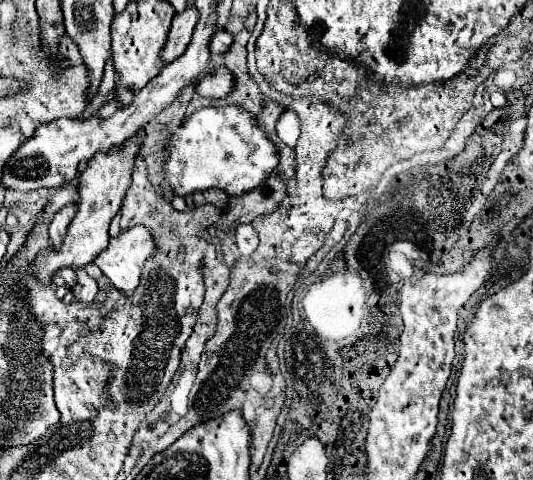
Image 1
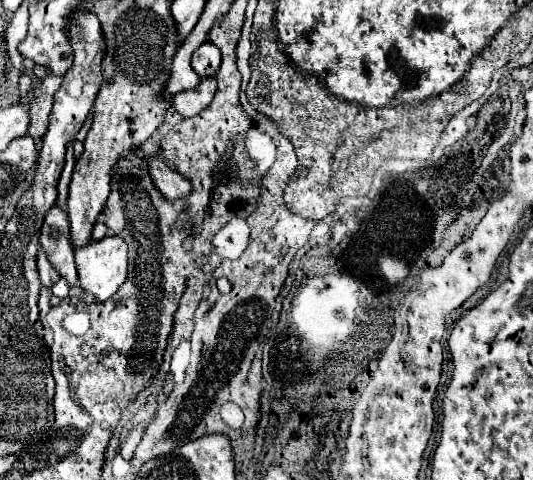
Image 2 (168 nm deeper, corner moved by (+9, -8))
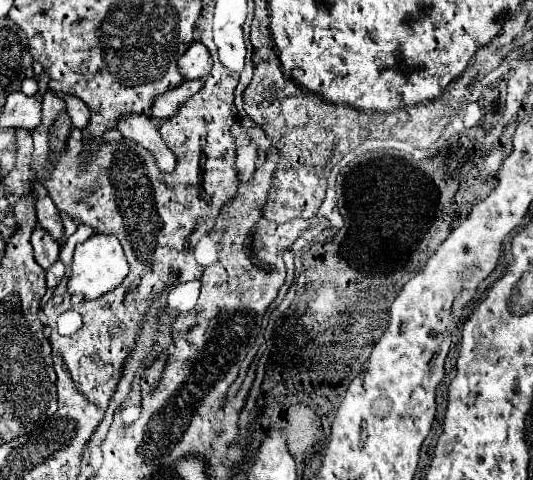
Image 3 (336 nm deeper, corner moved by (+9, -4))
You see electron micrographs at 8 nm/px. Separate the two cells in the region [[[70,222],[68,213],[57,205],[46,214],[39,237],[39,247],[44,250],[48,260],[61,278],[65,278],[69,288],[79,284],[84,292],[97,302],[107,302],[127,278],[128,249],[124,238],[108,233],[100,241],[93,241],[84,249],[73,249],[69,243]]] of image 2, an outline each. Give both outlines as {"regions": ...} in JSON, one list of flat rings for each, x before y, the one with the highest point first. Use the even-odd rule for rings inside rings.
{"regions":[[[57,205,46,214,39,237,39,247,69,288,79,284,73,246,69,243,70,222,68,213]],[[108,233,100,241,93,241,84,249,75,249,75,266,79,285,97,302,107,302,127,278,128,249,124,238]]]}

